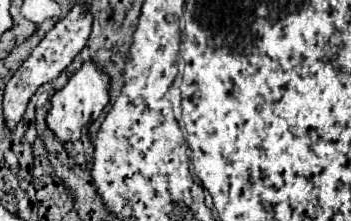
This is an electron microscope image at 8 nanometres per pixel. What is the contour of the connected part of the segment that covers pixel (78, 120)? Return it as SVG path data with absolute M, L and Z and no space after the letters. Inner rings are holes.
M85 62L51 98L51 108L47 112L47 126L55 134L55 138L63 144L75 142L81 138L81 132L85 126L89 126L93 120L99 118L103 108L109 104L109 78L99 70L97 64Z

